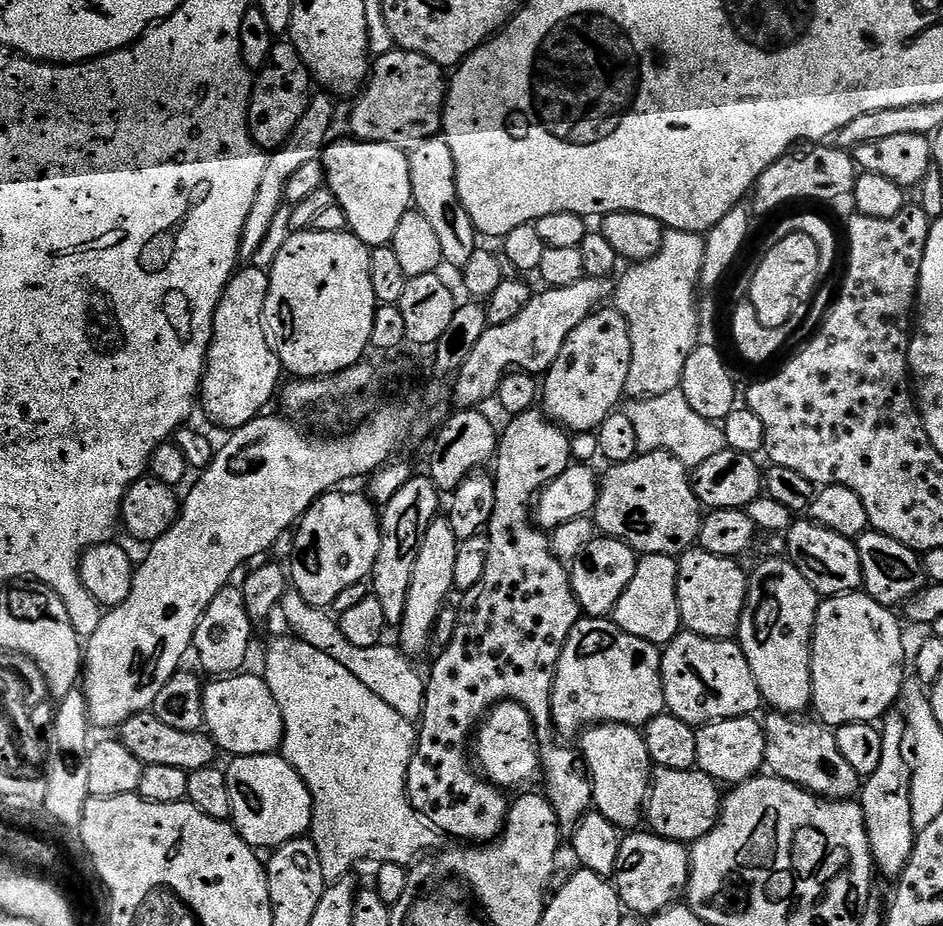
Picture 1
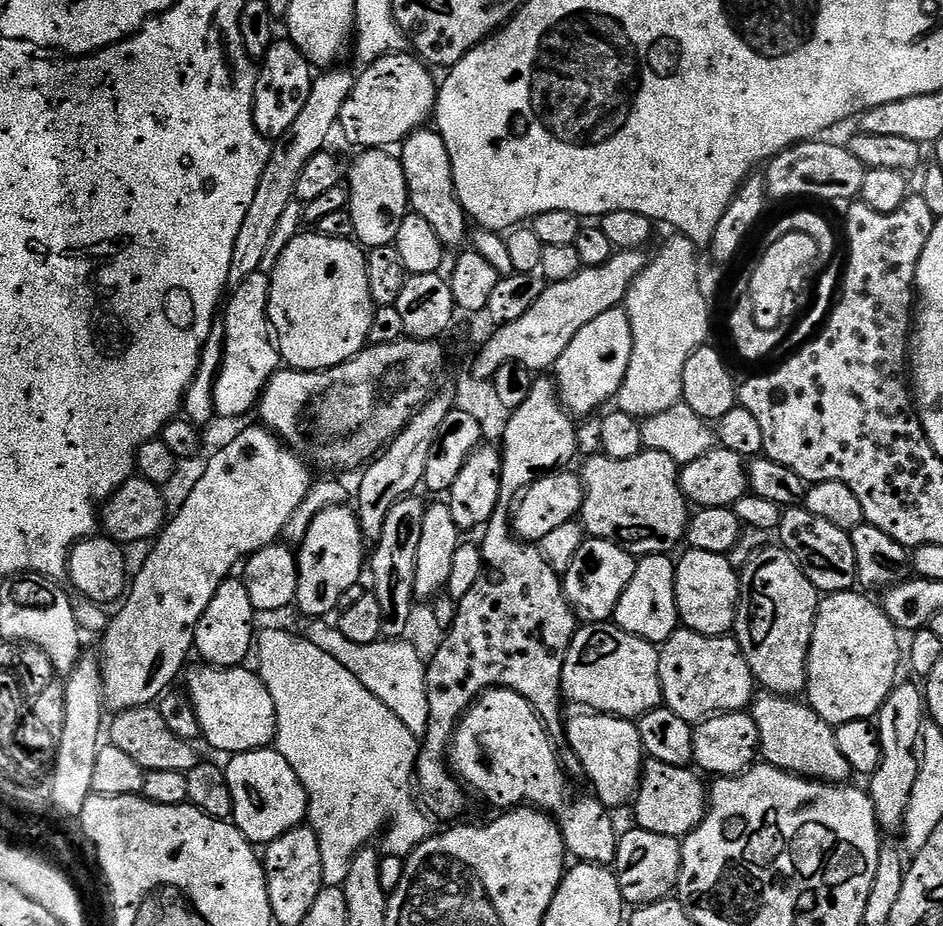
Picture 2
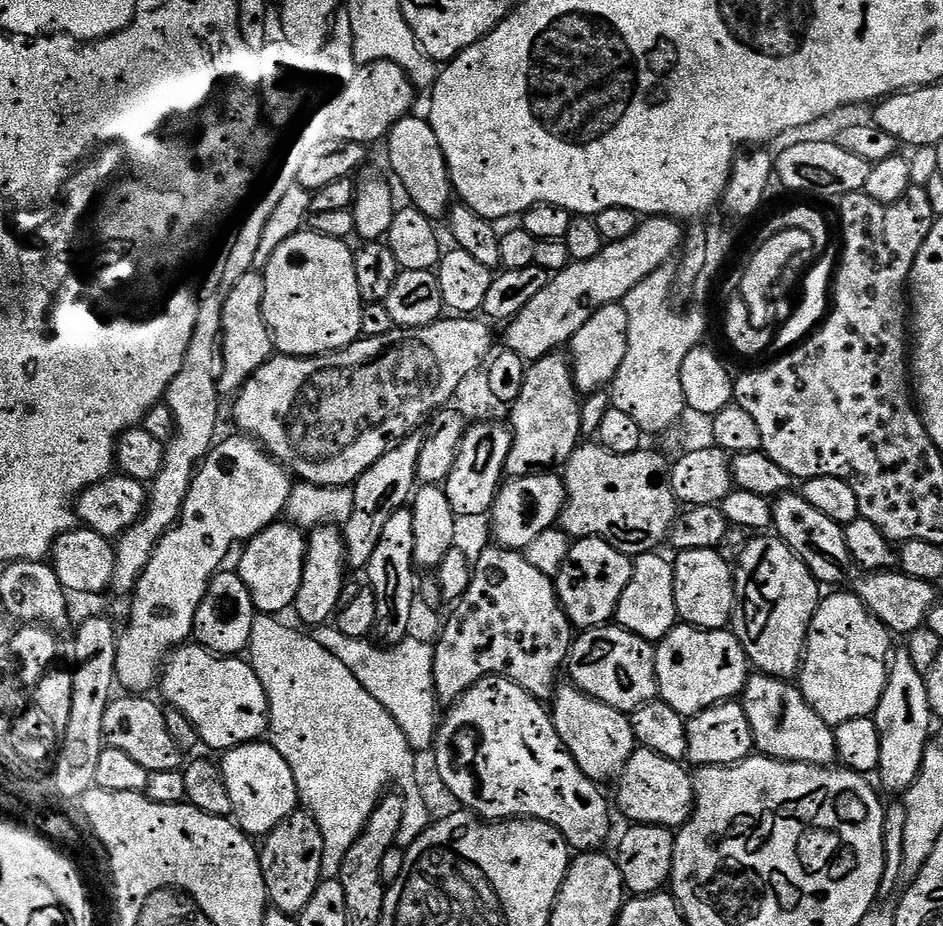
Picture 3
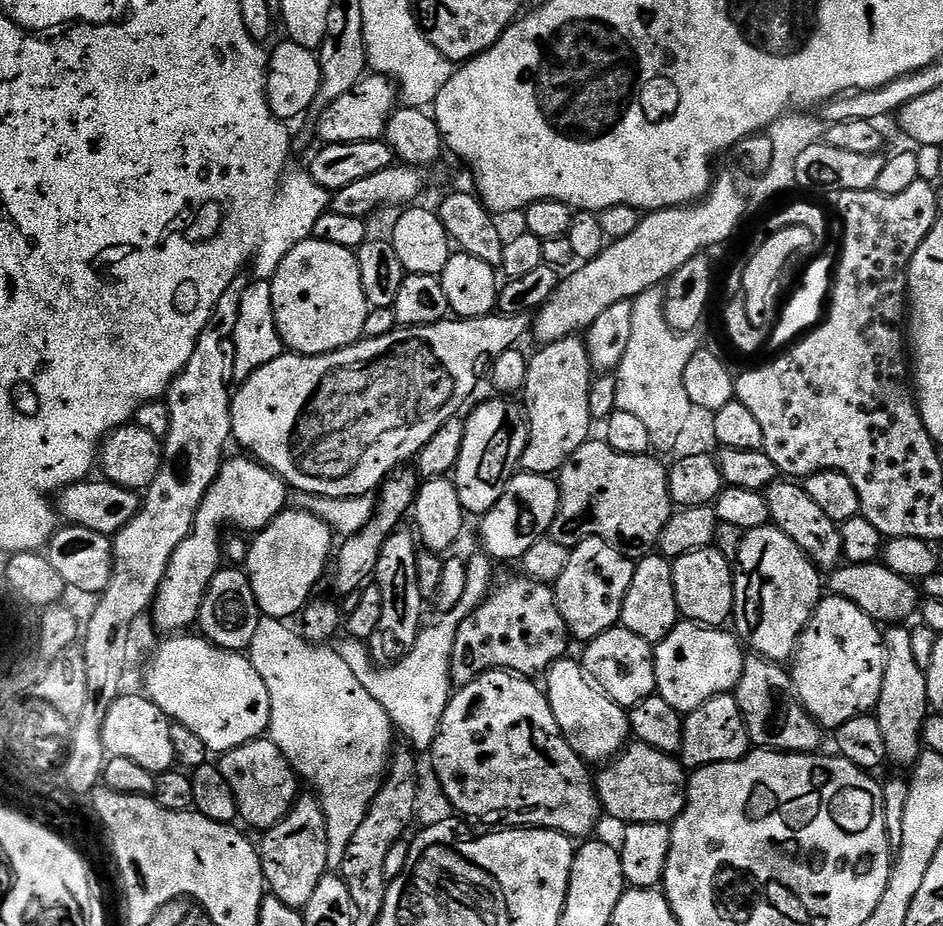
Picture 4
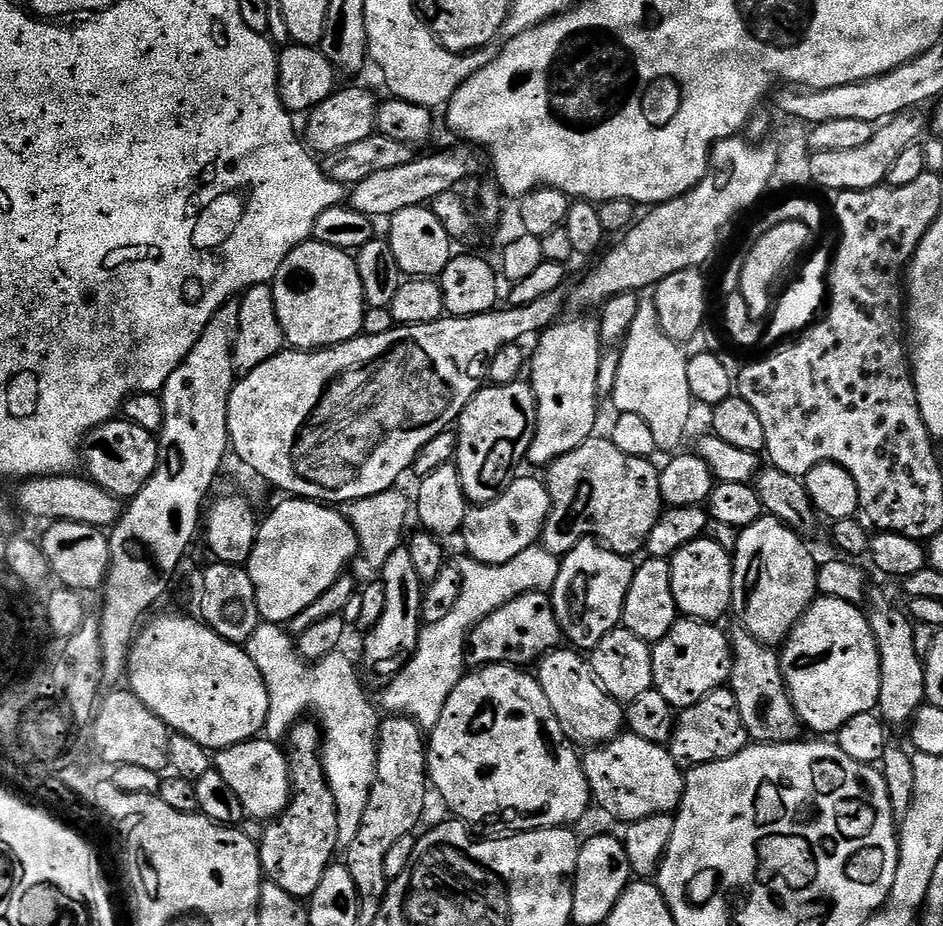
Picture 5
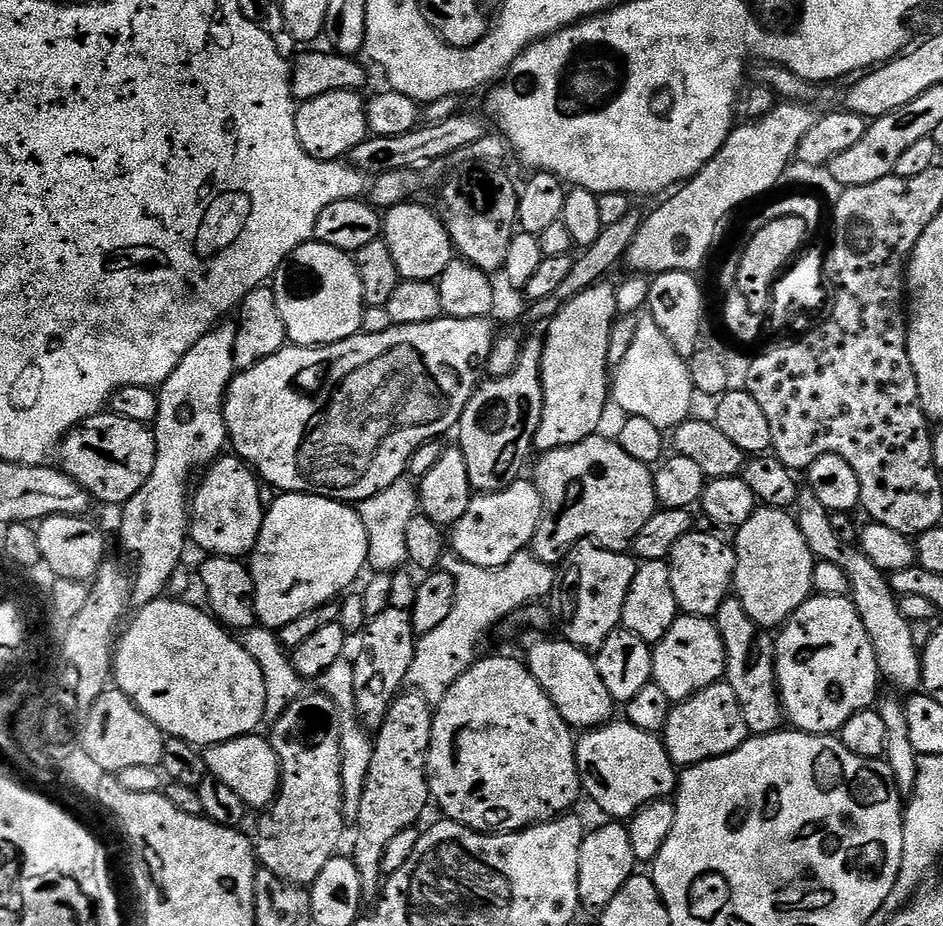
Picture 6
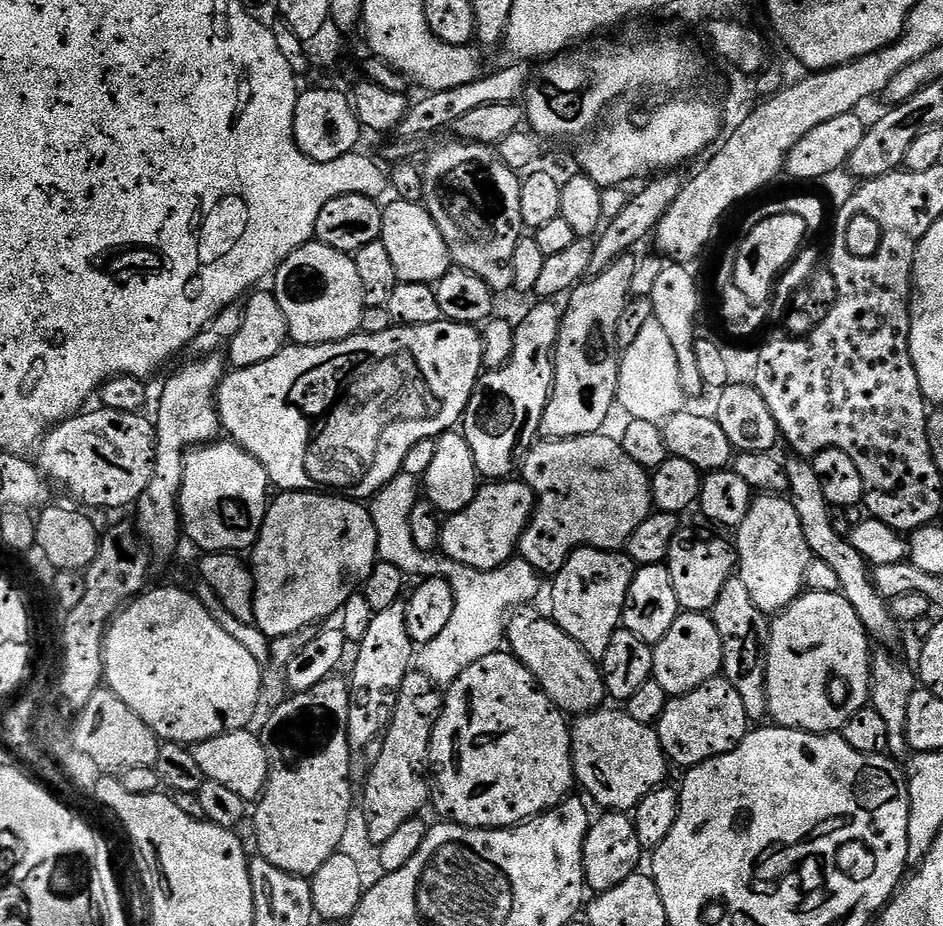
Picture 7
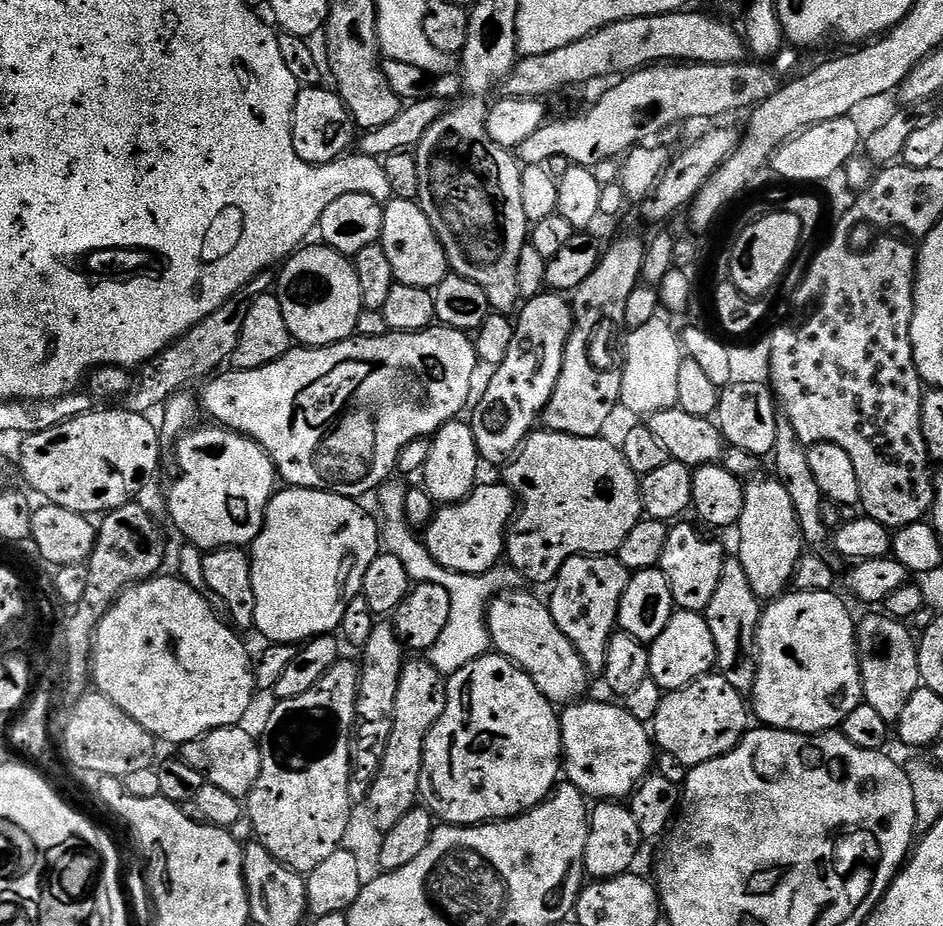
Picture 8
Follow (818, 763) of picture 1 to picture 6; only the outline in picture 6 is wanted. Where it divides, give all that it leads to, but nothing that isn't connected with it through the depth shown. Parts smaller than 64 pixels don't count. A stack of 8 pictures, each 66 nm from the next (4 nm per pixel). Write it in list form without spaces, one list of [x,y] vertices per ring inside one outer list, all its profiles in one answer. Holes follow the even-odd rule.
[[[735,598],[722,602],[714,623],[726,650],[726,683],[738,697],[738,706],[742,706],[742,718],[746,718],[749,733],[752,736],[765,736],[781,731],[786,717],[780,703],[780,689],[776,686],[776,646],[773,637],[762,634],[750,614],[746,614],[742,602]]]

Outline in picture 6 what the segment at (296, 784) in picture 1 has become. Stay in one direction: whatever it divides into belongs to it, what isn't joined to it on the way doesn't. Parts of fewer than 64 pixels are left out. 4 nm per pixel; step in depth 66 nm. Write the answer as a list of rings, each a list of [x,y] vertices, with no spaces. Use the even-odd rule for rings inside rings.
[[[260,734],[250,736],[239,736],[233,740],[227,740],[221,744],[214,744],[203,749],[204,764],[208,767],[211,779],[218,782],[226,782],[226,786],[230,786],[230,790],[234,790],[234,794],[238,794],[238,798],[242,798],[242,802],[250,810],[267,809],[276,800],[276,796],[280,792],[280,759],[278,754],[274,754],[274,746],[271,739],[260,737]]]

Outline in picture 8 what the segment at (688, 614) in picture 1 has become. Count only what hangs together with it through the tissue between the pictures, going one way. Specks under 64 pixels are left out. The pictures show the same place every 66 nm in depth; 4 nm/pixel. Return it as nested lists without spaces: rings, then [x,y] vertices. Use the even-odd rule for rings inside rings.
[[[676,522],[669,527],[666,550],[662,550],[658,567],[670,582],[670,594],[676,608],[686,612],[703,613],[704,609],[710,606],[710,598],[714,598],[714,590],[718,590],[726,553],[718,541],[707,540],[694,525],[684,523]]]

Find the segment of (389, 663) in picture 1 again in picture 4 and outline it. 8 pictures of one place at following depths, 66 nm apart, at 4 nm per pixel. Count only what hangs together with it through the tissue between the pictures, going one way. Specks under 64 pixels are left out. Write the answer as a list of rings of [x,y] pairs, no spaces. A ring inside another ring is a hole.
[[[479,554],[473,560],[467,561],[466,594],[462,594],[462,602],[453,612],[443,613],[439,617],[440,625],[437,628],[425,627],[414,646],[401,660],[387,666],[381,666],[372,658],[367,643],[351,638],[337,639],[334,647],[337,654],[350,666],[354,678],[366,686],[366,694],[374,698],[386,710],[392,719],[393,725],[413,744],[411,747],[417,753],[431,753],[434,742],[438,738],[438,730],[442,726],[442,714],[446,714],[448,701],[452,699],[454,685],[452,683],[452,651],[454,638],[458,634],[461,624],[469,619],[480,607],[480,603],[488,597],[493,587],[492,568],[489,557]]]

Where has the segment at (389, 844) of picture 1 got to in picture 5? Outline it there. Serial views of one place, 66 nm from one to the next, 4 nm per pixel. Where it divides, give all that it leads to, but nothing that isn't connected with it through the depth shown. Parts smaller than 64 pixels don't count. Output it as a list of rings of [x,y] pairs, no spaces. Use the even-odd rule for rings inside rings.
[[[262,622],[258,626],[255,637],[246,645],[248,656],[258,666],[258,674],[262,674],[262,682],[266,682],[266,690],[270,698],[270,710],[264,723],[267,739],[280,742],[287,737],[293,724],[305,714],[312,714],[316,708],[318,723],[323,732],[322,759],[324,773],[328,779],[330,790],[334,794],[334,806],[338,814],[337,845],[346,846],[358,834],[358,826],[362,826],[362,814],[366,811],[366,802],[370,798],[370,790],[376,781],[376,739],[380,737],[381,717],[376,716],[368,696],[364,693],[361,673],[343,656],[343,651],[331,652],[326,658],[315,662],[306,662],[300,654],[297,641],[289,636],[281,625]]]

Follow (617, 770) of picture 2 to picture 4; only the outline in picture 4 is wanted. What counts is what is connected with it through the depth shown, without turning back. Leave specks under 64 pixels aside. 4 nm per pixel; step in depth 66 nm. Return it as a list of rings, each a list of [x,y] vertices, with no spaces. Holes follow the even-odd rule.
[[[565,658],[563,660],[555,660],[547,670],[547,680],[546,695],[550,702],[550,710],[554,710],[554,722],[558,722],[558,730],[562,730],[566,742],[570,742],[572,749],[584,761],[592,766],[600,766],[619,756],[624,751],[630,740],[628,713],[621,704],[614,702],[599,686],[593,684],[579,659],[571,660],[571,658]]]

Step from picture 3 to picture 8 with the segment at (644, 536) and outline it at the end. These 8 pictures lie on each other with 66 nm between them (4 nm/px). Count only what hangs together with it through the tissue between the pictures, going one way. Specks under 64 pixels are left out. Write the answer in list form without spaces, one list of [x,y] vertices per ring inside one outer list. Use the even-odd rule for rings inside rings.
[[[533,430],[520,451],[503,465],[503,483],[516,493],[518,511],[508,525],[506,560],[525,581],[551,585],[562,566],[575,556],[611,556],[619,553],[630,530],[645,519],[641,477],[626,462],[623,451],[599,436],[571,436],[561,432]]]

